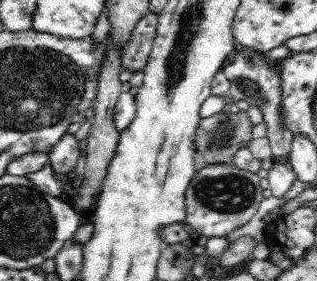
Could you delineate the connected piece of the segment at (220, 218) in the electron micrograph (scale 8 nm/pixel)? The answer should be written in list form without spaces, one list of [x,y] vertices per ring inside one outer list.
[[[208,162],[193,175],[185,191],[185,223],[193,231],[209,238],[224,238],[227,232],[246,225],[252,219],[265,193],[257,174],[247,169],[238,169],[230,162]]]

